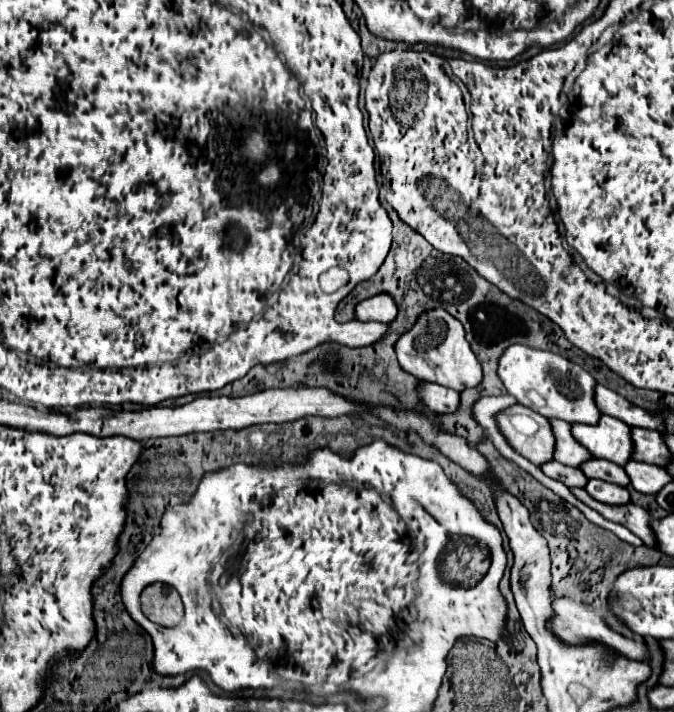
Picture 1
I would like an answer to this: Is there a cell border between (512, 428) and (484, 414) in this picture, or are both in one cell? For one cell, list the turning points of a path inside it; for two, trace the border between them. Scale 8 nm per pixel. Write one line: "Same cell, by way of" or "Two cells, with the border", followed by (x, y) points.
Two cells, with the border (517, 403), (517, 405), (512, 405), (508, 410), (497, 414), (496, 421), (508, 443), (520, 455), (526, 457), (528, 461), (541, 467)

